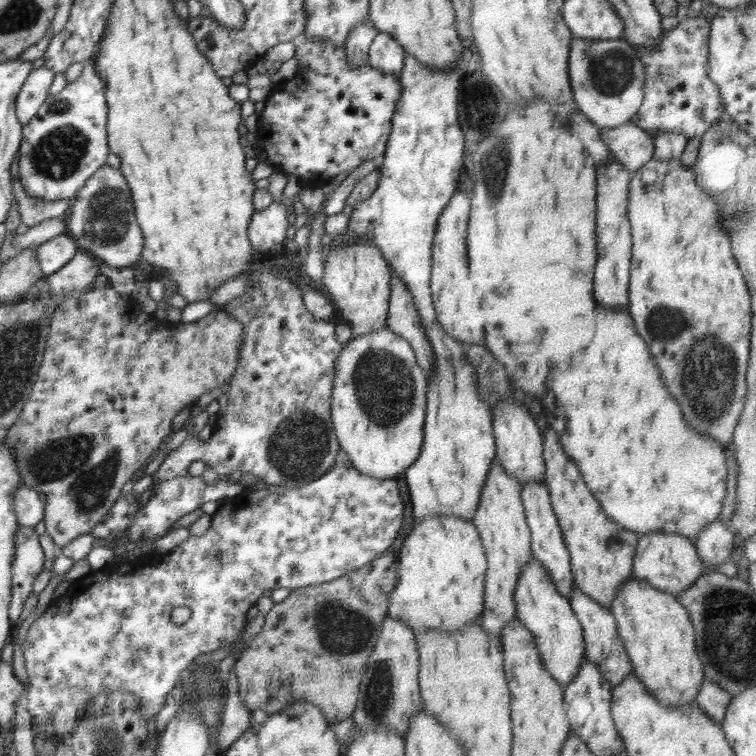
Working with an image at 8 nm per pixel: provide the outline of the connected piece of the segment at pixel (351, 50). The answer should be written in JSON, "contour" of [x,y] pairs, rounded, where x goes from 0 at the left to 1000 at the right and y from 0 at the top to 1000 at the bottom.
{"contour":[[[488,24],[463,38],[456,61],[463,90],[474,90],[474,86],[488,82],[488,63],[500,44],[500,38]]]}

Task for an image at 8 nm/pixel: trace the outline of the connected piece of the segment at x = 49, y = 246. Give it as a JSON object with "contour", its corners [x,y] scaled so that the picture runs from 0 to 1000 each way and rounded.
{"contour":[[[85,308],[49,325],[50,345],[54,347],[54,358],[61,366],[79,358],[87,347],[93,347],[93,343],[102,337],[101,324],[98,317]]]}

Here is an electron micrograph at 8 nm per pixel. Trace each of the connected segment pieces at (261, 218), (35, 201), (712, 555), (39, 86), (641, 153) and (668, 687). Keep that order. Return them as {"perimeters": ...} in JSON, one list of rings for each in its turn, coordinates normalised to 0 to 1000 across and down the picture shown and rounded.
{"perimeters":[[[[360,266],[354,274],[336,279],[328,295],[328,317],[341,339],[356,337],[362,325],[373,325],[386,290],[373,267]]],[[[16,234],[17,259],[24,267],[24,283],[26,294],[34,299],[44,300],[48,296],[69,288],[81,288],[87,284],[97,263],[58,265],[37,259],[25,235]]],[[[950,688],[934,694],[931,702],[926,702],[923,710],[918,712],[918,722],[929,741],[929,751],[950,755],[950,747],[968,735],[970,714],[971,704],[960,698],[959,692]]],[[[56,87],[40,94],[20,135],[22,157],[30,165],[37,165],[48,156],[49,148],[67,124],[70,106],[70,91]]],[[[833,160],[812,169],[799,168],[794,175],[804,201],[823,216],[835,231],[864,209],[864,183]]],[[[835,761],[810,792],[806,810],[815,819],[837,890],[849,901],[854,915],[886,935],[921,927],[933,897],[931,886],[921,862],[919,832],[897,792]]]]}

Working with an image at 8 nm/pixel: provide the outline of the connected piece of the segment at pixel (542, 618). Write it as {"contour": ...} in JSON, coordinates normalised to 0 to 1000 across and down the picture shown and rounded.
{"contour":[[[704,738],[696,745],[696,750],[690,750],[690,759],[685,761],[685,772],[680,782],[680,796],[681,815],[706,840],[717,877],[728,889],[728,894],[733,896],[743,910],[749,910],[765,890],[765,882],[774,870],[770,827],[755,807],[753,794],[738,784],[735,771],[728,766],[722,750],[712,739]]]}

